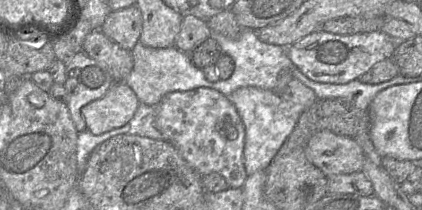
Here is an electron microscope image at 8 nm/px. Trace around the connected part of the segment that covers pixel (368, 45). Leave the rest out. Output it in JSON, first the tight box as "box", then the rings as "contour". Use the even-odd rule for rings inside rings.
{"box":[287,30,398,84],"contour":[[[323,30],[315,31],[287,48],[296,68],[309,79],[329,84],[345,84],[359,79],[377,63],[390,59],[398,40],[382,31],[340,35]]]}

